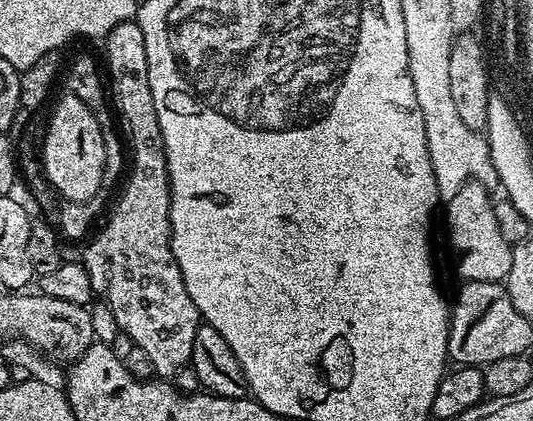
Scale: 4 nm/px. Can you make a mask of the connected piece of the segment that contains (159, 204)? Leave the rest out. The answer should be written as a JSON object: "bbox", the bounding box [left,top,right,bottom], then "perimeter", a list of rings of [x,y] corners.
{"bbox":[82,20,202,380],"perimeter":[[[133,20],[118,24],[106,35],[102,45],[108,61],[106,74],[109,79],[112,77],[110,102],[130,155],[130,169],[126,174],[128,183],[107,215],[108,223],[95,231],[96,239],[85,248],[82,261],[90,276],[93,295],[109,306],[119,333],[148,357],[161,379],[172,380],[192,361],[194,336],[202,319],[194,300],[190,300],[190,292],[186,292],[172,251],[170,176],[162,128],[158,128],[158,112],[154,112],[154,95],[150,92],[146,39],[142,37],[142,28]]]}

